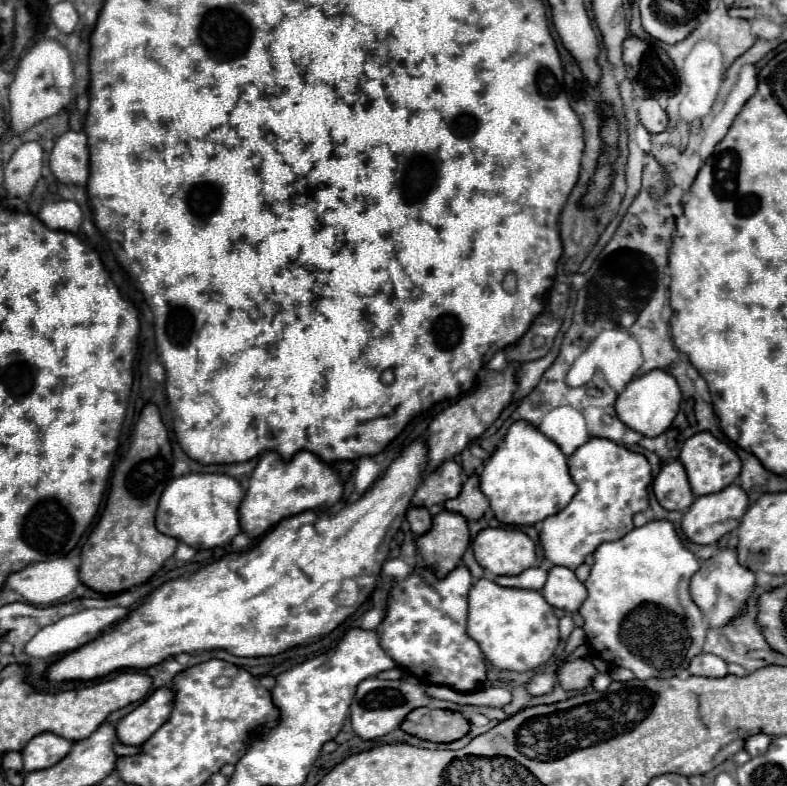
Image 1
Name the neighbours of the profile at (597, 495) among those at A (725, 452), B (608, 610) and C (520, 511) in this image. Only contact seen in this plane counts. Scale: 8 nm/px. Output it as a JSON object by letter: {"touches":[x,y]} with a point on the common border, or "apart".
{"A":"apart","B":{"touches":[613,541]},"C":{"touches":[570,499]}}

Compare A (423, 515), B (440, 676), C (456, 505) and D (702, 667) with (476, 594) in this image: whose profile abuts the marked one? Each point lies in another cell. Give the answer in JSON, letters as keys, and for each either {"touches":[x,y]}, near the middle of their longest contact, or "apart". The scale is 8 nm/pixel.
{"A":"apart","B":{"touches":[466,627]},"C":"apart","D":"apart"}

